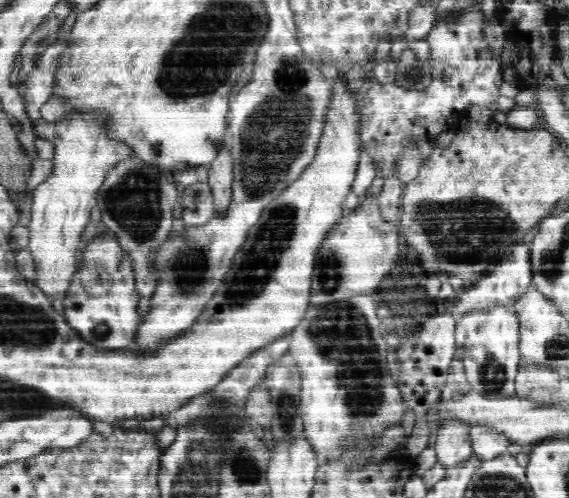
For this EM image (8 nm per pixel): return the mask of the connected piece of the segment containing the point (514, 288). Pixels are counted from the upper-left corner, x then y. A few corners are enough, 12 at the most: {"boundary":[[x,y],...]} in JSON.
{"boundary":[[530,244],[510,256],[476,288],[460,294],[454,318],[486,306],[514,307],[533,288]]}

